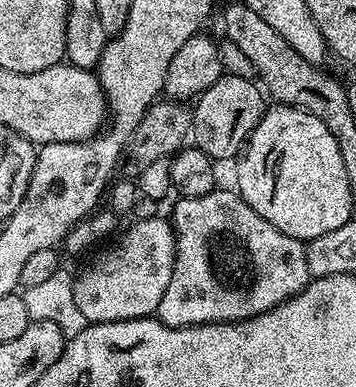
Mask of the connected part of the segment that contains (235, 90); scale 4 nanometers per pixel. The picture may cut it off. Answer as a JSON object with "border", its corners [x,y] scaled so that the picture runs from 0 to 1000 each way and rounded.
{"border":[[[629,189],[626,199],[604,209],[573,243],[562,243],[545,266],[545,375],[573,388],[596,413],[649,406],[657,411],[691,380],[705,344],[739,307],[739,253],[744,256],[742,235],[708,204]]]}

